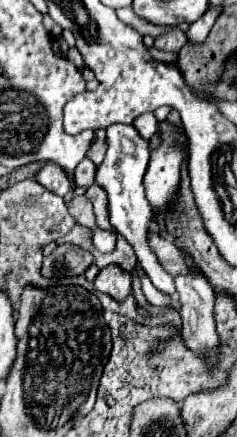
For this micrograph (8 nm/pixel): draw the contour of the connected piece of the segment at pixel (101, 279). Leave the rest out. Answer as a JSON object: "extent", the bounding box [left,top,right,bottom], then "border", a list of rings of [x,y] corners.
{"extent":[94,265,132,301],"border":[[[110,265],[98,273],[94,281],[94,289],[110,295],[116,301],[124,301],[130,293],[130,283],[132,283],[130,273],[118,269],[116,265]]]}

